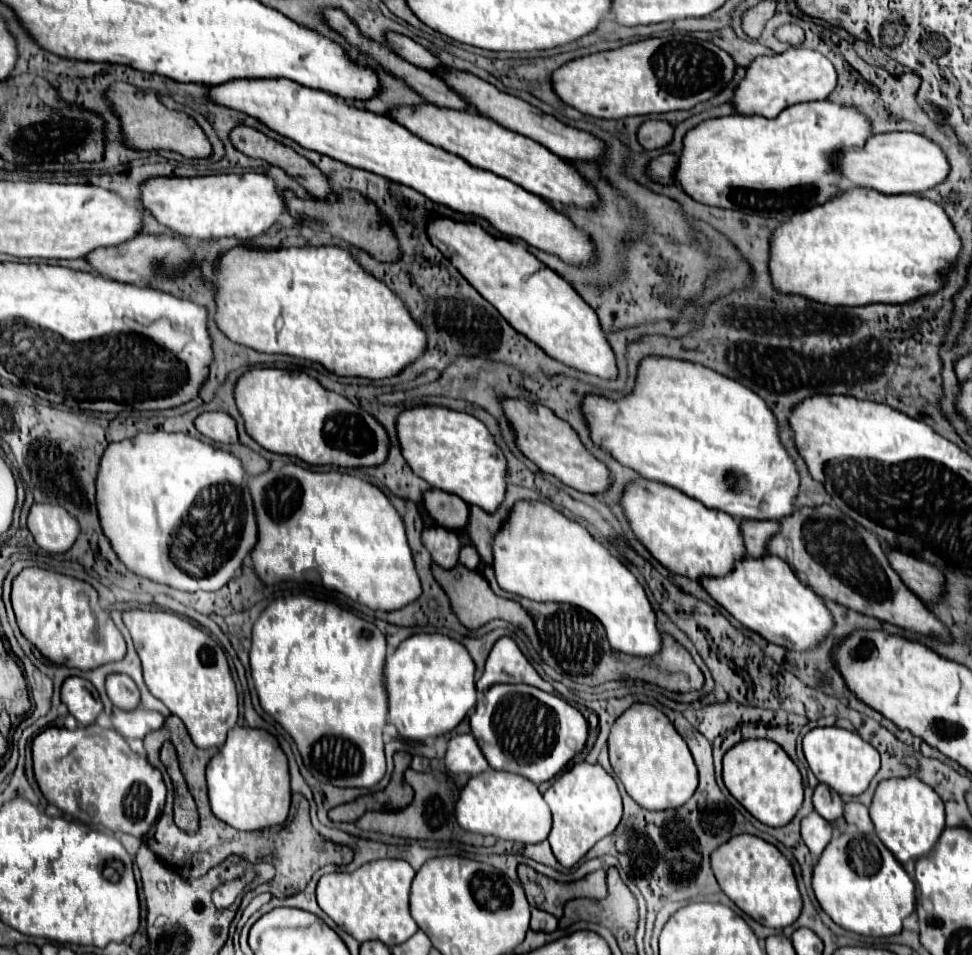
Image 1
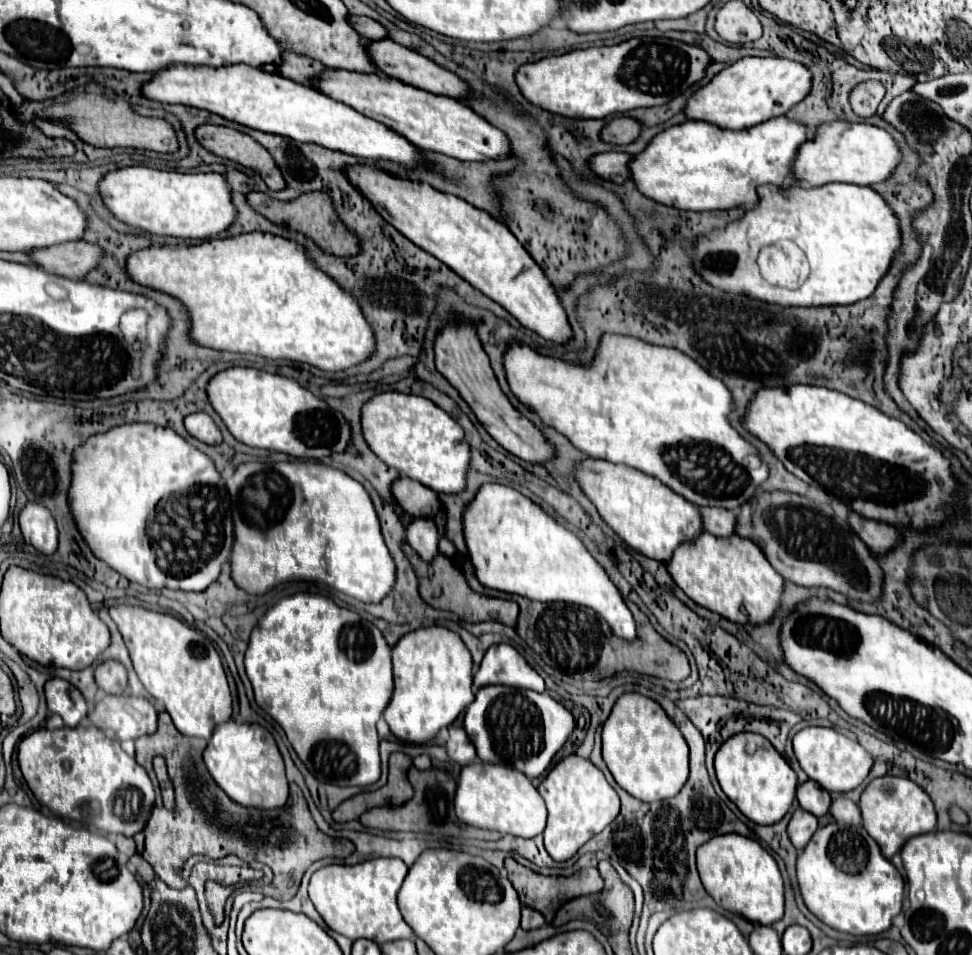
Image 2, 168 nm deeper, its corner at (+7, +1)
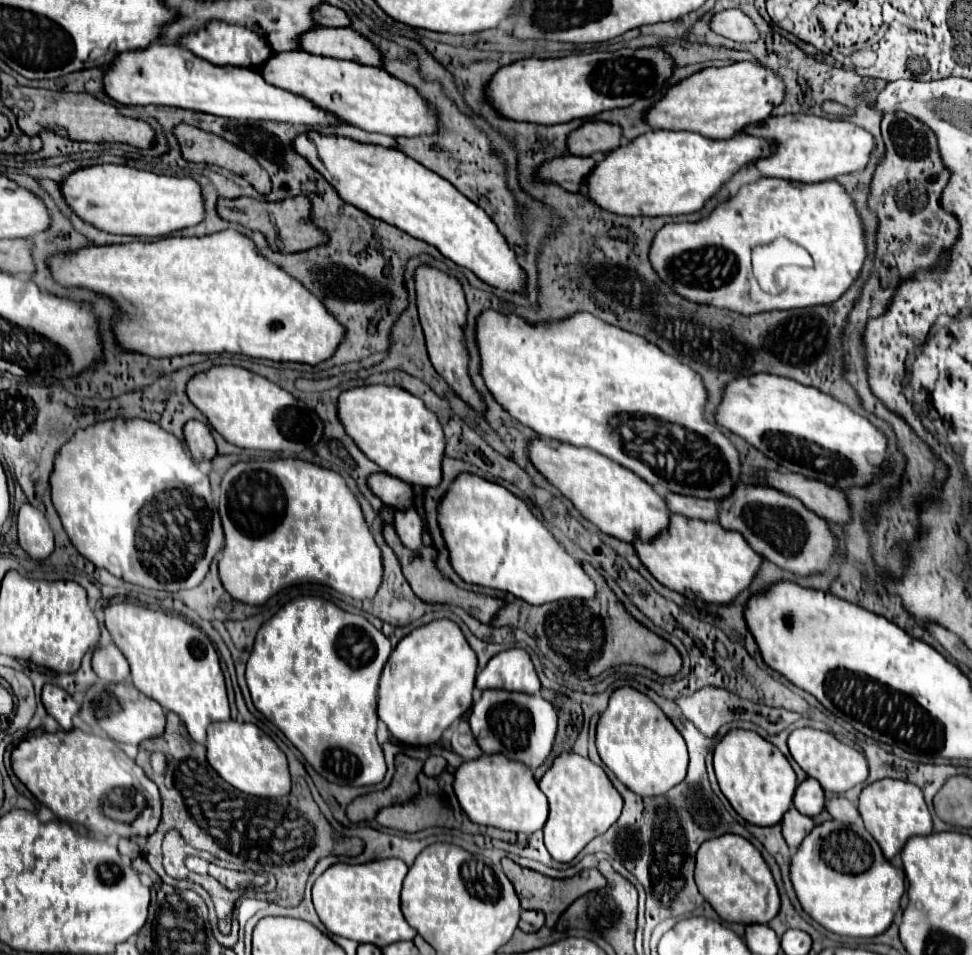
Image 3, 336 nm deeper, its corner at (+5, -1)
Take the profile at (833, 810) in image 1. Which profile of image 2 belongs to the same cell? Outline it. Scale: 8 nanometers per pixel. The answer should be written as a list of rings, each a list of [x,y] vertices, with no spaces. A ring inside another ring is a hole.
[[[806,780],[804,784],[800,784],[796,790],[796,798],[798,798],[800,806],[814,816],[824,816],[830,808],[830,800],[832,800],[830,794],[822,786],[818,786],[818,782],[814,782],[814,780]]]

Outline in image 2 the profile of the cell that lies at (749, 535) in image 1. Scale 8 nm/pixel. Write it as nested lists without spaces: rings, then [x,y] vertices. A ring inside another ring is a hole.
[[[700,508],[702,514],[702,528],[714,536],[732,536],[734,524],[736,524],[736,512],[734,510],[718,510],[718,508]]]

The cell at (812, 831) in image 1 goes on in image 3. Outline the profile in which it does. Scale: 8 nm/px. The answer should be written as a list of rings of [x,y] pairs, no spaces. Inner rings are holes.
[[[794,806],[784,814],[782,832],[784,832],[786,844],[792,848],[792,854],[798,850],[802,840],[812,832],[812,828],[814,828],[814,820],[810,816],[800,814]]]

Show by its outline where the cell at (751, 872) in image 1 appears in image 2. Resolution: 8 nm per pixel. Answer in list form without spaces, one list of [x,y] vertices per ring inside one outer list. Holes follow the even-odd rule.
[[[740,834],[712,838],[698,848],[696,864],[706,892],[724,910],[764,926],[770,926],[784,916],[784,880],[776,860],[756,840]]]

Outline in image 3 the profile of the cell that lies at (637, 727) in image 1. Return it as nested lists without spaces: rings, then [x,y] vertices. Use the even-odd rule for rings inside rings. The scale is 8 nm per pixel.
[[[622,686],[610,696],[610,704],[598,722],[596,746],[600,746],[602,762],[616,774],[616,778],[624,786],[628,786],[638,796],[662,796],[672,786],[680,784],[686,776],[688,750],[686,750],[682,734],[676,730],[676,726],[670,722],[670,718],[646,694],[642,694],[630,686]]]

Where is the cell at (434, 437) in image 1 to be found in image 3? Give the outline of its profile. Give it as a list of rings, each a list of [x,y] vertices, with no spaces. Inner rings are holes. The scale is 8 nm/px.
[[[376,384],[344,392],[338,400],[338,408],[348,436],[352,436],[358,448],[384,472],[398,476],[412,486],[440,486],[444,430],[438,416],[428,410],[420,398],[412,396],[404,388]]]

